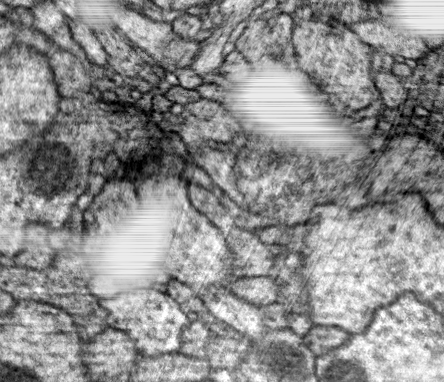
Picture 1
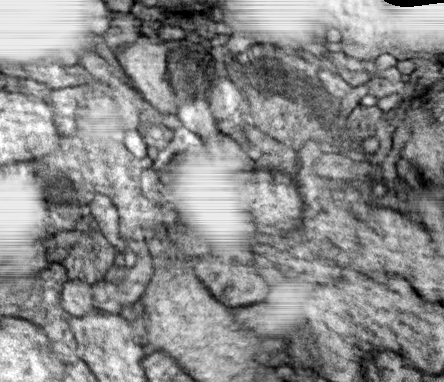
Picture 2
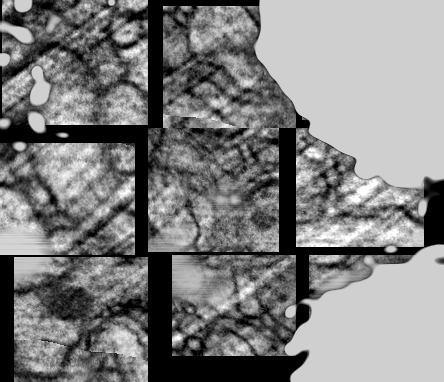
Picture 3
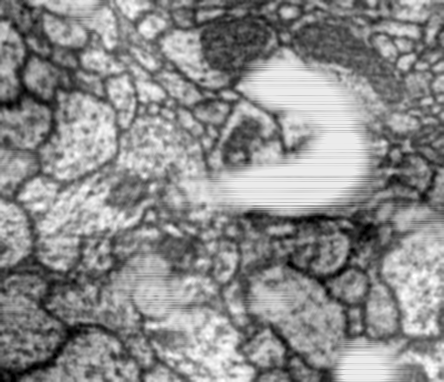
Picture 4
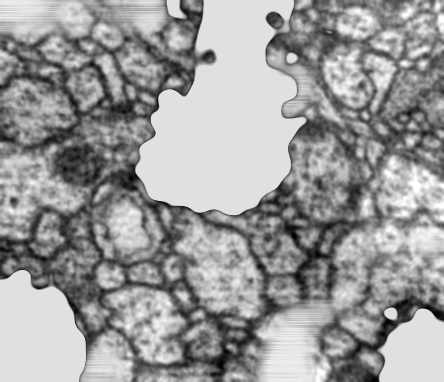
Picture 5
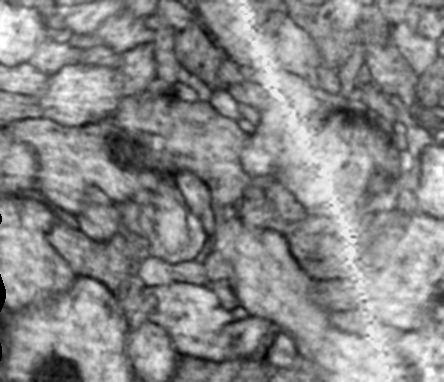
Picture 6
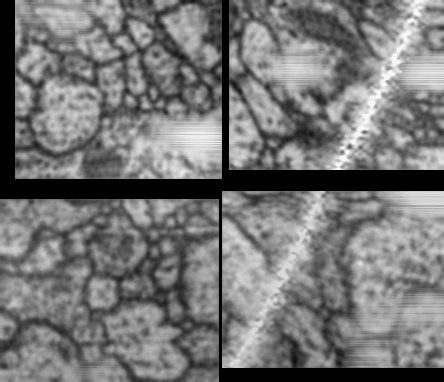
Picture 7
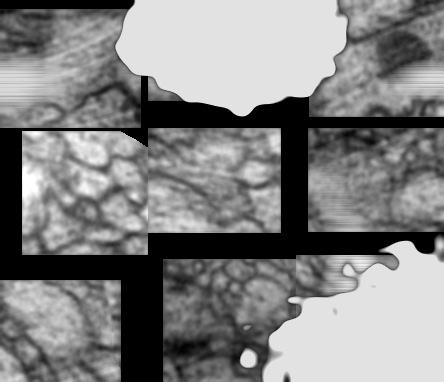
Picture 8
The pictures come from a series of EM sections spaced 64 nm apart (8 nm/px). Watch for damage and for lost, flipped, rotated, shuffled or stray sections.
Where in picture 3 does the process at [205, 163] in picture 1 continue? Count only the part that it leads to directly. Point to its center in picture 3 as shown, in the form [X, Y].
[239, 66]

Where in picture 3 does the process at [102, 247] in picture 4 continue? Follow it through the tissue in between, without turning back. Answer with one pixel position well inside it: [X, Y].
[77, 375]

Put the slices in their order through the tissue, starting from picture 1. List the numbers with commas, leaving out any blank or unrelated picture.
1, 8, 3, 5, 6, 7, 2, 4

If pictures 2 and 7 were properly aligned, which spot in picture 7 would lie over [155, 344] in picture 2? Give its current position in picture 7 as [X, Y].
[199, 316]

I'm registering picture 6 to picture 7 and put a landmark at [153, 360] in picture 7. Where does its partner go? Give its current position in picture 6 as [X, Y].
[205, 337]

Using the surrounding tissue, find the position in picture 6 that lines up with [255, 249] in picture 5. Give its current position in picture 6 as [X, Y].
[291, 250]

